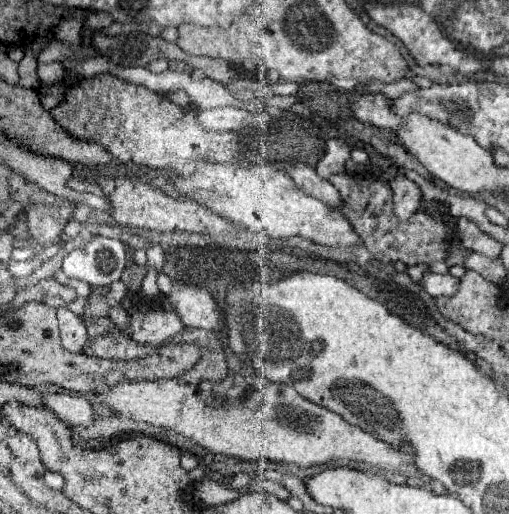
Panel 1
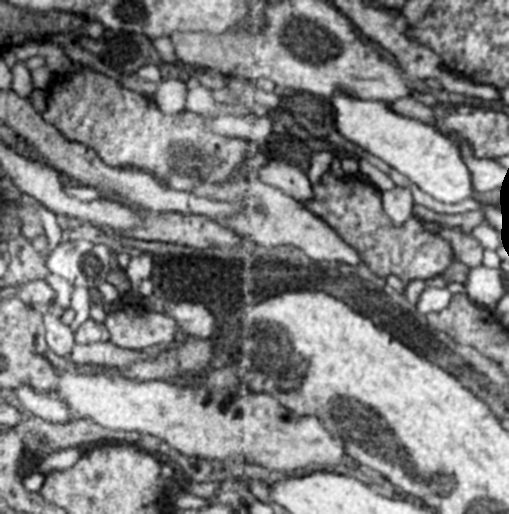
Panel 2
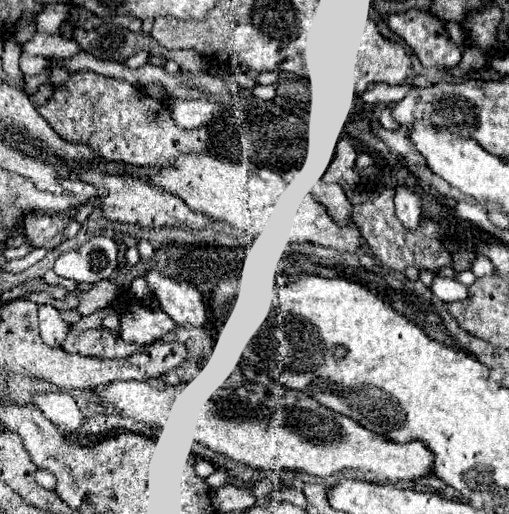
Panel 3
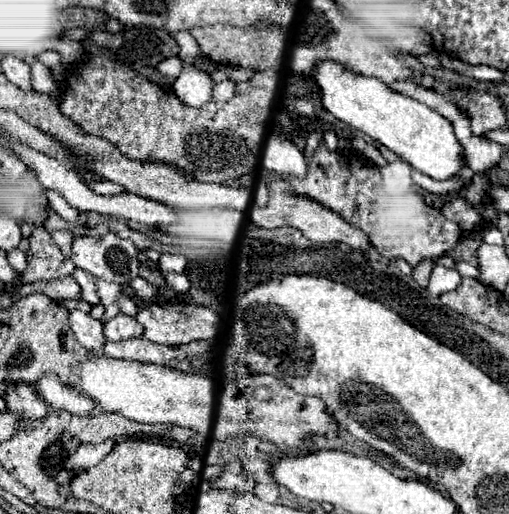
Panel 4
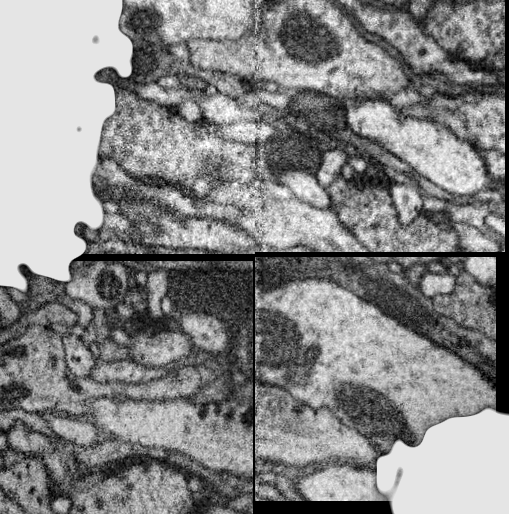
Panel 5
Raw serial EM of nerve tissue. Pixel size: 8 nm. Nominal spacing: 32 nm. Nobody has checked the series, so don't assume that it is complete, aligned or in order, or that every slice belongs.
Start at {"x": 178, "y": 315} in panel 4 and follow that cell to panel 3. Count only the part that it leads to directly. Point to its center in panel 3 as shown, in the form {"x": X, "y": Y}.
{"x": 140, "y": 325}

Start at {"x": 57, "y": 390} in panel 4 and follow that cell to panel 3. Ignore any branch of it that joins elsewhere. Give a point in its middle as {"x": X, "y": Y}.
{"x": 61, "y": 408}

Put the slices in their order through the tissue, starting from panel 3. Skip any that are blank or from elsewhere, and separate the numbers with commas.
3, 1, 5, 2, 4

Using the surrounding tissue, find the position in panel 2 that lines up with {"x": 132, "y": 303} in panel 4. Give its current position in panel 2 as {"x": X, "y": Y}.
{"x": 99, "y": 306}

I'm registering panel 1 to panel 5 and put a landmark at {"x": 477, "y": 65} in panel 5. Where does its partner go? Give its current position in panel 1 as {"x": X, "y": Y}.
{"x": 481, "y": 57}

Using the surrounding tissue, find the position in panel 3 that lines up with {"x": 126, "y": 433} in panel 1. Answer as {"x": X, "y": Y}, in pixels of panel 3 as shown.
{"x": 113, "y": 428}

